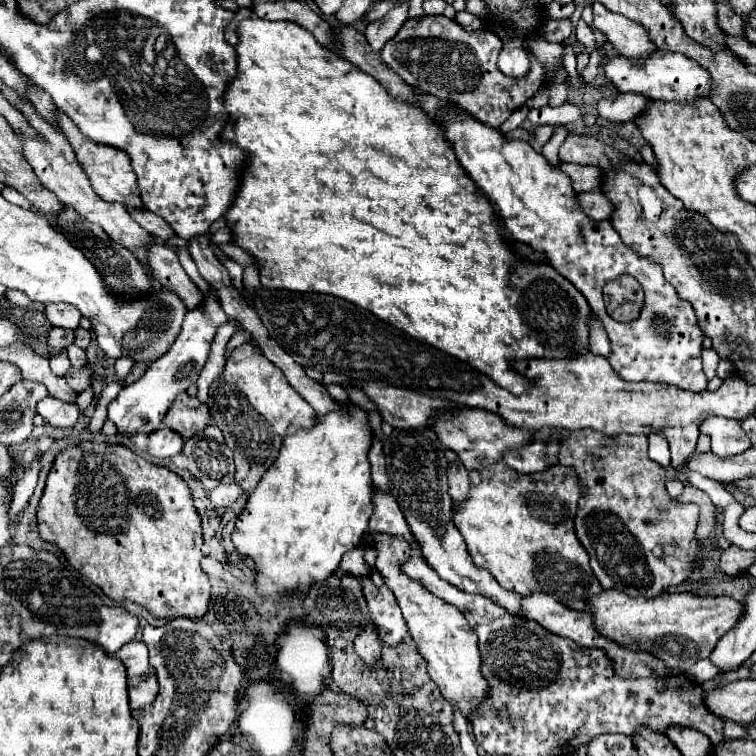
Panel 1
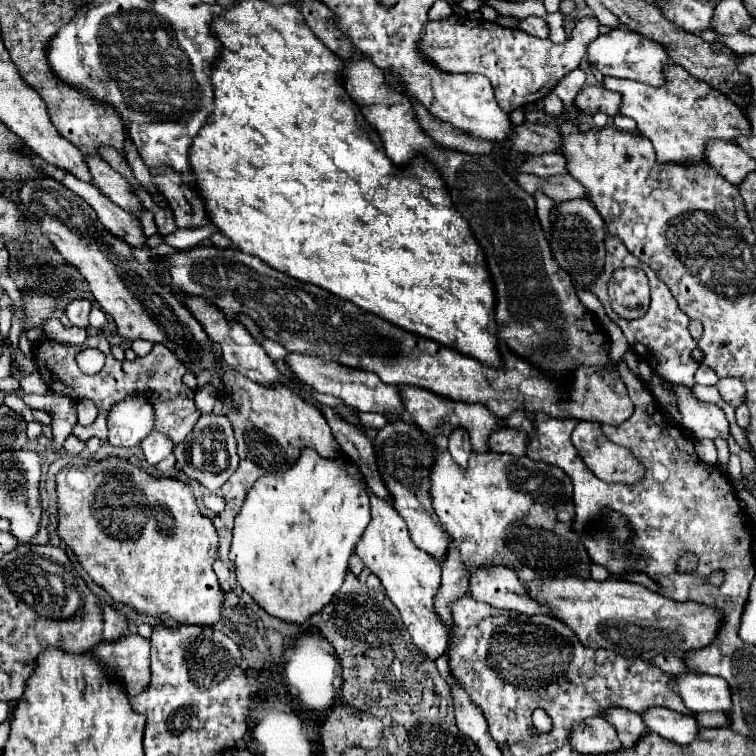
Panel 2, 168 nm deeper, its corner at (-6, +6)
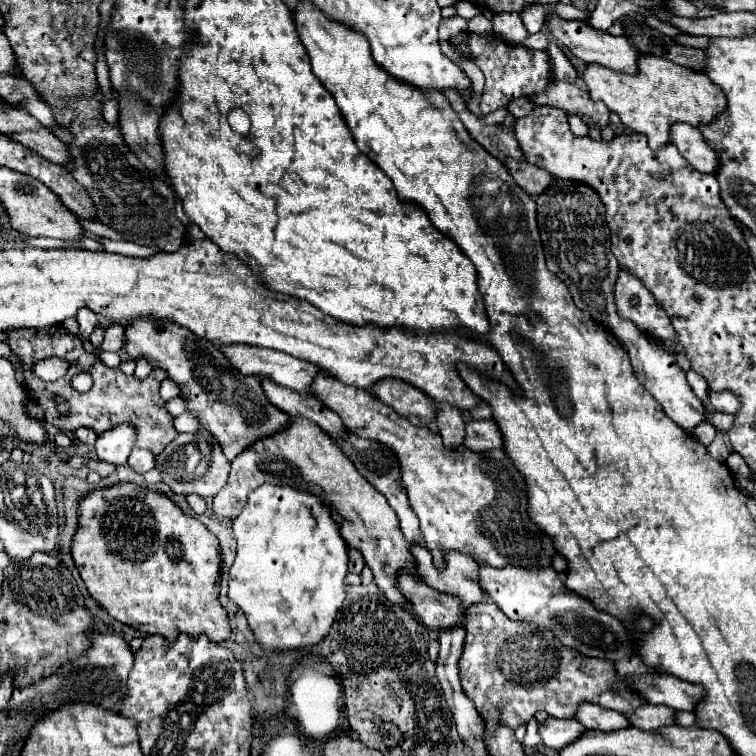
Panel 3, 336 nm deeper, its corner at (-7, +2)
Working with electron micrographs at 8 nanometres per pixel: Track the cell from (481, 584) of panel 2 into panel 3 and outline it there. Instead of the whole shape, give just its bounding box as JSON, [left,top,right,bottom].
[408,543,482,605]

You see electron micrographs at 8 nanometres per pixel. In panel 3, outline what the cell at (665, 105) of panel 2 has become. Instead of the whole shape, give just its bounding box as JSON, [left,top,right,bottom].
[582,53,726,151]

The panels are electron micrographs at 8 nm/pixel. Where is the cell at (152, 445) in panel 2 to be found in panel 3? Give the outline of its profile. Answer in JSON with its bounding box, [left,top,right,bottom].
[128,447,154,473]

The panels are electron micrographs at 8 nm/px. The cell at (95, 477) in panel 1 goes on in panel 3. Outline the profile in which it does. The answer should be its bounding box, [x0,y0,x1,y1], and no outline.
[72,483,232,643]

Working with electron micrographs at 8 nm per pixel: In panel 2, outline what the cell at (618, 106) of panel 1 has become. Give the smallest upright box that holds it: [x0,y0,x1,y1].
[575,87,621,117]

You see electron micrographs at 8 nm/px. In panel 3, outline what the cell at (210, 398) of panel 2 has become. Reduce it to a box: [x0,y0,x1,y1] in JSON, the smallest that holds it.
[174,413,200,433]

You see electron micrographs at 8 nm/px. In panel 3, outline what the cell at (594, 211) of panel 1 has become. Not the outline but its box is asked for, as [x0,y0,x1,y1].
[504,159,554,197]

